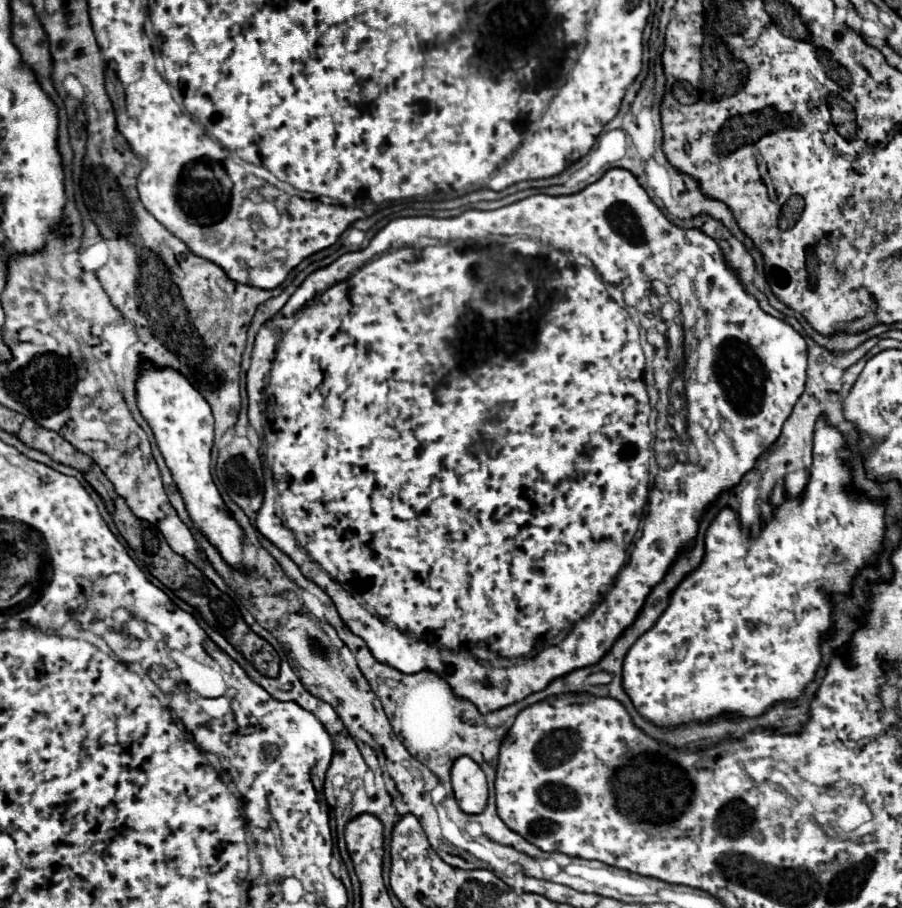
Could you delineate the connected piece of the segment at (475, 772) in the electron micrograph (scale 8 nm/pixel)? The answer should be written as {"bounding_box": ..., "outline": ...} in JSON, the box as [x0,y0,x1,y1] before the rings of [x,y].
{"bounding_box":[451,757,489,815],"outline":[[[459,757],[453,763],[451,785],[453,785],[457,803],[465,813],[469,813],[469,815],[483,813],[483,809],[487,805],[489,789],[487,789],[485,773],[473,759]]]}

